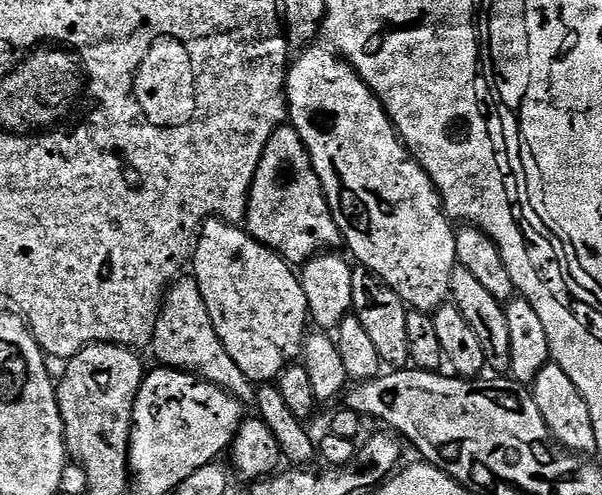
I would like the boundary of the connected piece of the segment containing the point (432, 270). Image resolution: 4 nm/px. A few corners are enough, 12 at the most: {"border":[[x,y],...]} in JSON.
{"border":[[333,48],[286,74],[345,248],[411,310],[447,304],[456,229]]}

